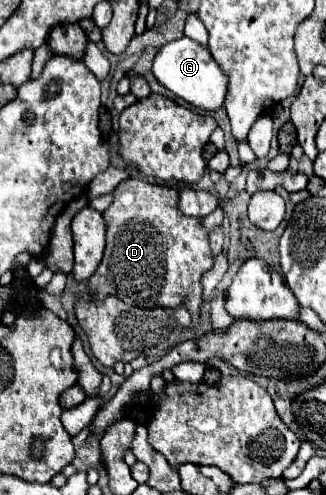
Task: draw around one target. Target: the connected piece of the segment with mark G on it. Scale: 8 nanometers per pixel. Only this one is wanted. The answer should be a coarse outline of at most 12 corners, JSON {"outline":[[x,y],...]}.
{"outline":[[188,37],[154,57],[154,77],[194,107],[224,105],[228,77]]}

